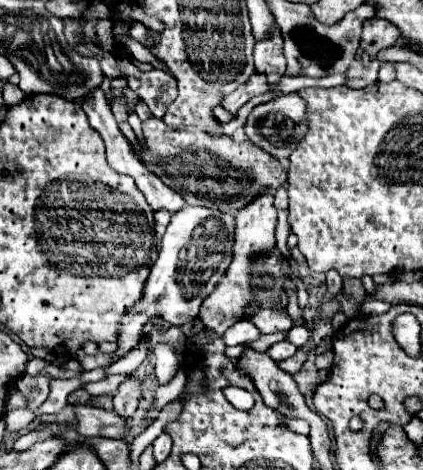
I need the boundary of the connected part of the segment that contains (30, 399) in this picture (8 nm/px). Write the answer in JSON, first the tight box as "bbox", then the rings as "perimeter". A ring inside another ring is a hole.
{"bbox":[16,374,50,410],"perimeter":[[[24,374],[20,376],[20,380],[16,380],[18,392],[26,398],[28,410],[36,410],[44,404],[44,400],[48,398],[48,382],[50,382],[48,374],[38,374],[38,376]]]}

